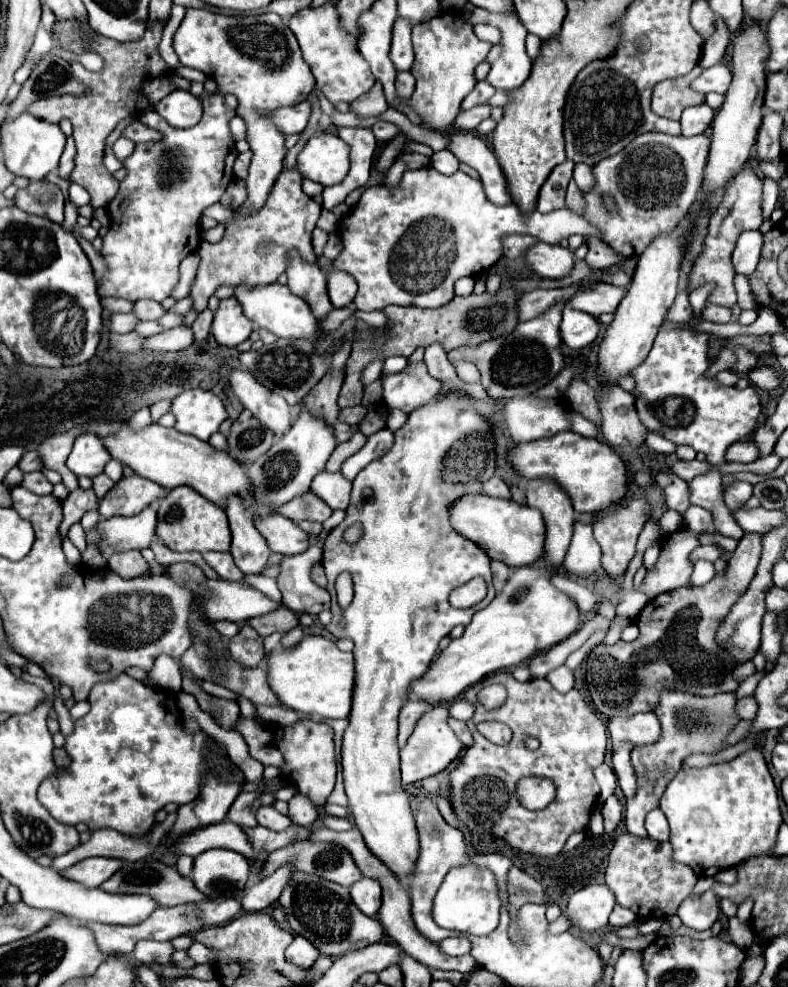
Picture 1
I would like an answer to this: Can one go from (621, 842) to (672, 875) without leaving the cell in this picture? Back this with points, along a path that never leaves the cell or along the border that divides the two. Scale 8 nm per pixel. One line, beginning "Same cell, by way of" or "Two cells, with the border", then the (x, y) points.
Same cell, by way of (626, 855), (647, 863)

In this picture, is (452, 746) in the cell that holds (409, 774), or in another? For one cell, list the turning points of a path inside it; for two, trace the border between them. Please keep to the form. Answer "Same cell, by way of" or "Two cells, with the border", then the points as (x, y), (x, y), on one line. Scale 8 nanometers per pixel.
Same cell, by way of (427, 754)

